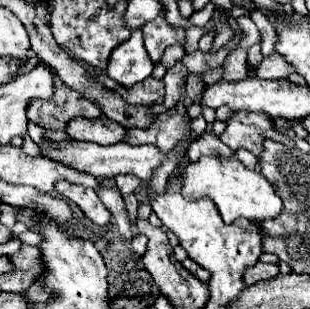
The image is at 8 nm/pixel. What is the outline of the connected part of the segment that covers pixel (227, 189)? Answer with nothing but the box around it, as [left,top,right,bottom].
[183,156,283,224]

